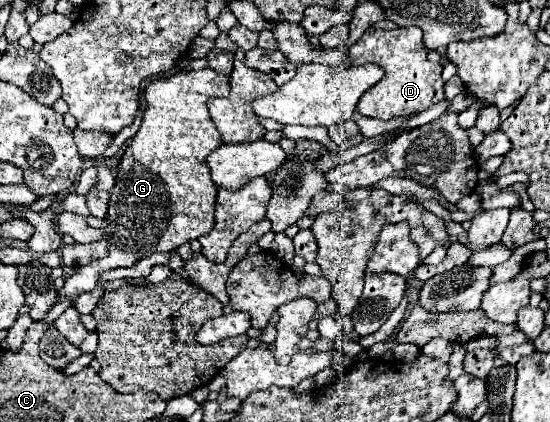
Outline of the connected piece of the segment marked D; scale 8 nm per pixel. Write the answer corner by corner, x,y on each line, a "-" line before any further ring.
418,26
396,28
396,30
378,30
368,28
364,36
348,48
348,58
352,64
374,62
384,68
384,78
376,88
370,88
358,102
358,110
364,116
390,120
394,116
408,116
414,112
422,112
432,104
444,98
444,80
442,80
442,64
432,64
426,58
426,46
422,42
422,30

